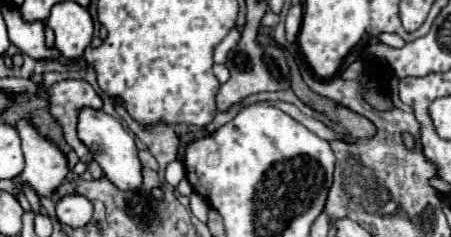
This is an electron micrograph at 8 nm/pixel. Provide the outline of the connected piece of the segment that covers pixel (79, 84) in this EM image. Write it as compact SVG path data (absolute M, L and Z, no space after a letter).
M62 80L52 84L50 88L44 88L50 102L50 114L60 124L66 144L72 146L72 150L78 154L80 162L92 162L92 154L84 144L80 144L76 136L76 112L84 106L100 108L102 98L94 92L94 88L86 80Z

